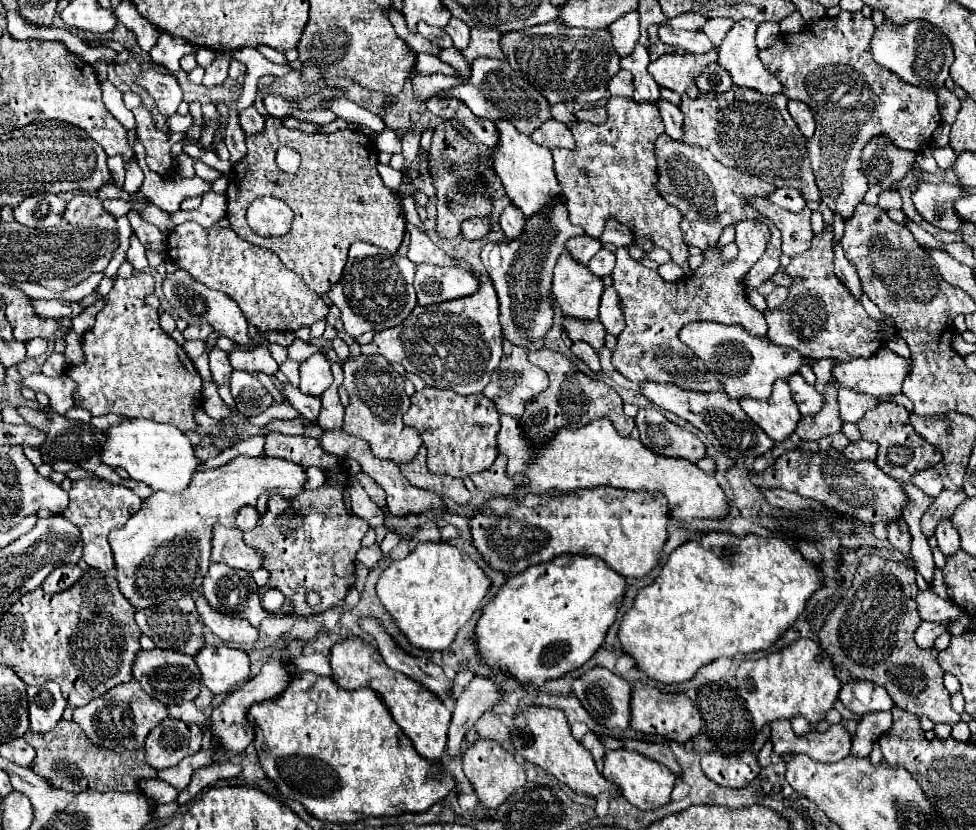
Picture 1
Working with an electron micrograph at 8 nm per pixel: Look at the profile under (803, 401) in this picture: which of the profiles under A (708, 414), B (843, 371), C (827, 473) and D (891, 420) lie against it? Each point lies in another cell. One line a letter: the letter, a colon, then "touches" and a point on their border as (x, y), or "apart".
A: apart
B: apart
C: apart
D: apart

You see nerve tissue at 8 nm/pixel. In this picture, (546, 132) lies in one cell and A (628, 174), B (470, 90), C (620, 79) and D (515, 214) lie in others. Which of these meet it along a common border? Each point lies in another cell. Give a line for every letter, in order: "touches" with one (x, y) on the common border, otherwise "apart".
A: touches (567, 148)
B: touches (541, 125)
C: apart
D: apart

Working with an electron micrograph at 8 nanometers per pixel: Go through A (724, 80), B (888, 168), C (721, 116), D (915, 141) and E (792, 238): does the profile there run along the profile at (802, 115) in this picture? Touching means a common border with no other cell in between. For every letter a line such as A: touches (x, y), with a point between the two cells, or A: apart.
A: apart
B: apart
C: touches (795, 121)
D: touches (811, 114)
E: apart

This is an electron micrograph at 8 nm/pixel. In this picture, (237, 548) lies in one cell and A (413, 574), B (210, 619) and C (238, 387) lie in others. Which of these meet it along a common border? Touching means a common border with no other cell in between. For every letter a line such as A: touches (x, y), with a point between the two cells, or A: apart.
A: apart
B: apart
C: apart

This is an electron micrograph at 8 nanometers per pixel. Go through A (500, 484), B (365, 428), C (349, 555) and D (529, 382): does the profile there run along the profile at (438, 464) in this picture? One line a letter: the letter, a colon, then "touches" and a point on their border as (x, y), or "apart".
A: touches (486, 468)
B: touches (409, 425)
C: apart
D: touches (493, 402)

